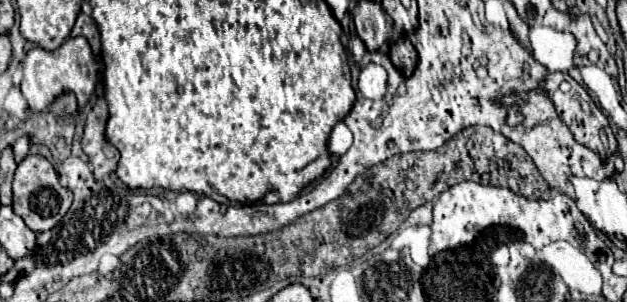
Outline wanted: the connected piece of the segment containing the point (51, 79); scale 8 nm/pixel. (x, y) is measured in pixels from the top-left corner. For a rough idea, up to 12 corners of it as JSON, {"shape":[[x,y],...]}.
{"shape":[[87,38],[29,50],[19,88],[35,112],[65,92],[83,108],[103,64]]}

